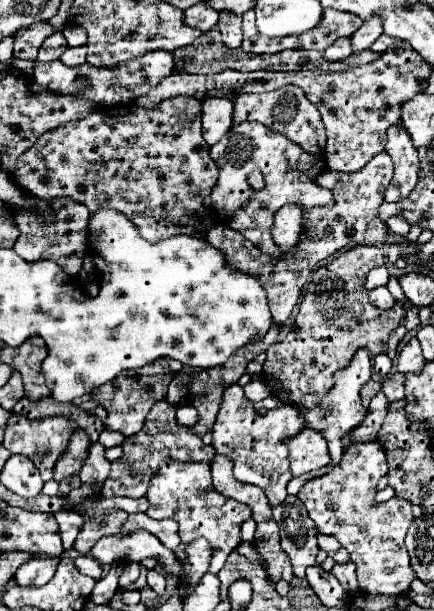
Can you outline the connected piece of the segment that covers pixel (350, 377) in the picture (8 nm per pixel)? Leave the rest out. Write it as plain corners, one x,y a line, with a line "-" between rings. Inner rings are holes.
360,349
360,351
354,355
354,359
350,361
350,365
348,365
346,369
342,369
340,373
336,373
336,385
334,385
334,389
332,389
324,399
318,399
316,395
314,395
314,397
308,395
308,411
306,411
308,427
318,429
318,431
326,437
328,449
330,449
331,463
312,473
306,473
306,475
300,475
300,477
292,477
290,483
288,483
288,493
290,493
290,495
296,495
296,493
300,491
300,487
302,487
308,479
322,476
330,472
336,463
340,463
340,457
342,457
342,453
344,453
344,445
340,443
340,439
342,439
348,431
352,431
356,425
360,425
360,423
364,421
364,417
366,417
366,409
364,409
364,405
362,405
362,401
360,401
360,389
362,389
362,385
370,379
370,373
372,373
370,355
368,355
366,349

